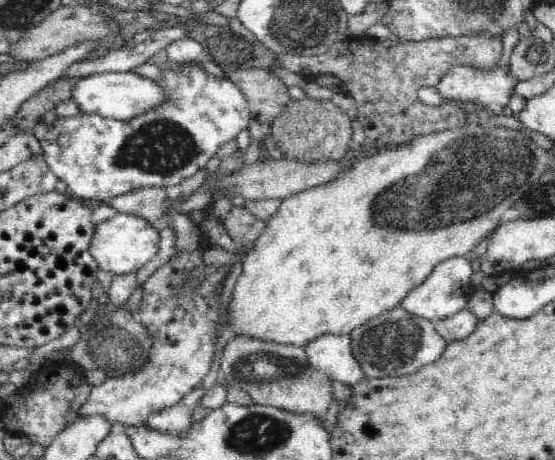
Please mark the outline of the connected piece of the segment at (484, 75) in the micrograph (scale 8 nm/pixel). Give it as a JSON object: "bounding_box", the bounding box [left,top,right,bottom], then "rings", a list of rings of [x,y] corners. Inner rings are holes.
{"bounding_box":[437,66,518,115],"rings":[[[456,66],[441,77],[437,83],[437,91],[441,98],[455,100],[459,103],[473,102],[487,108],[495,115],[502,115],[503,107],[507,107],[513,95],[513,89],[517,85],[518,79],[511,73],[510,68],[499,68],[489,72],[479,72],[479,70],[467,66]]]}

